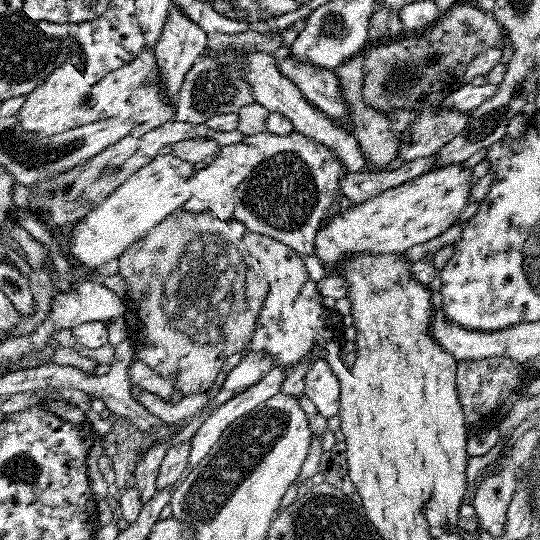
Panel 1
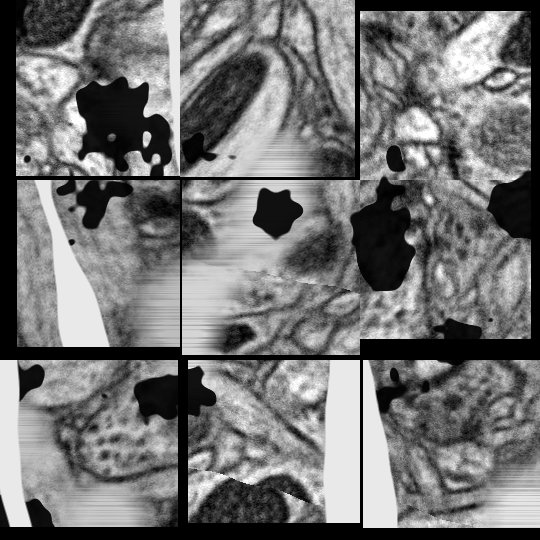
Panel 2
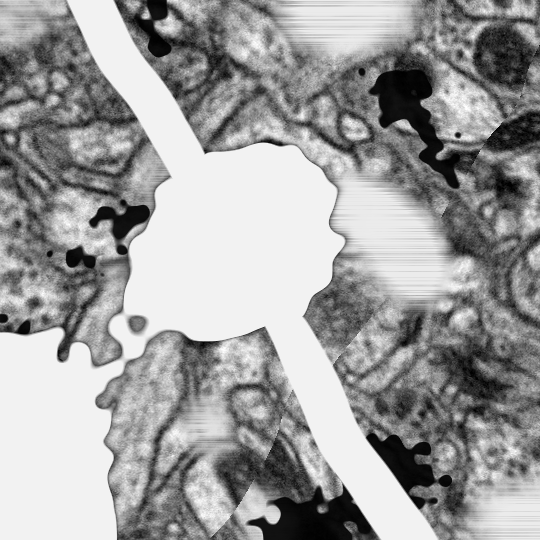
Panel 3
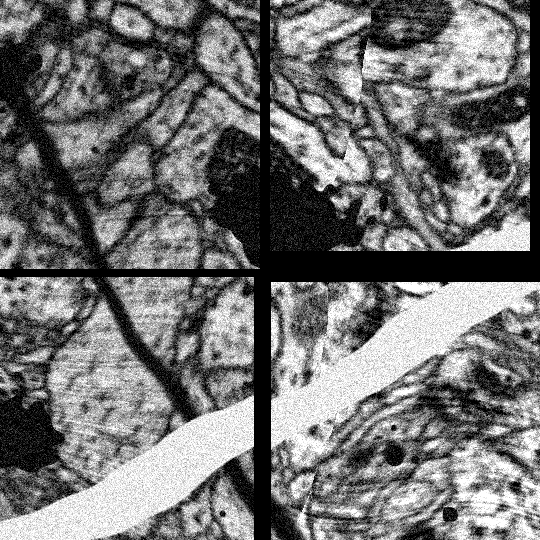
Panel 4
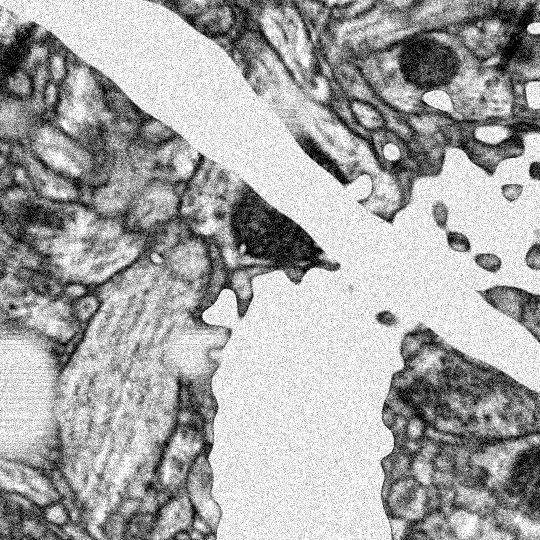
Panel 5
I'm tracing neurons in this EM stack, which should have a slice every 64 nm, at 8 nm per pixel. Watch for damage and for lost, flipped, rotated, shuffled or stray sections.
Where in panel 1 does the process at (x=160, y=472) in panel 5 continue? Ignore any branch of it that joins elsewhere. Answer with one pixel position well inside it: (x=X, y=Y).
(x=322, y=386)

